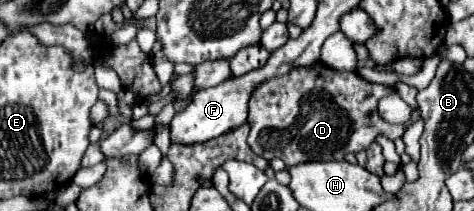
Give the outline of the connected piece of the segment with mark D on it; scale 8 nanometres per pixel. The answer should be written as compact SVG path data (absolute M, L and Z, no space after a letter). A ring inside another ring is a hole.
M322 63L292 69L284 77L264 81L250 99L250 149L264 159L282 159L286 167L308 161L344 161L346 153L368 149L378 135L396 141L404 131L420 119L418 109L406 125L394 125L376 117L376 101L390 95L394 87L378 85L350 71L334 71ZM304 103L304 107L302 107Z

